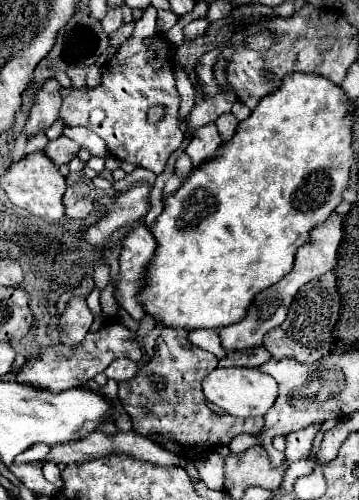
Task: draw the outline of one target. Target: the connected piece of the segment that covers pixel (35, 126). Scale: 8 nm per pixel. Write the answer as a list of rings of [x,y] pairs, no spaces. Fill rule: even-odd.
[[[47,79],[45,85],[37,93],[37,99],[29,111],[29,119],[27,119],[21,133],[27,137],[33,137],[37,133],[45,133],[57,121],[59,107],[61,107],[59,83],[55,79]]]

